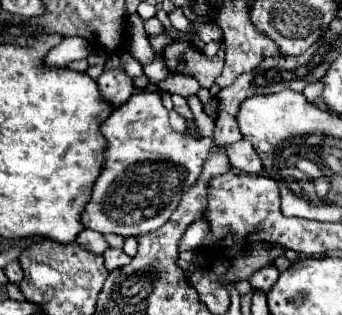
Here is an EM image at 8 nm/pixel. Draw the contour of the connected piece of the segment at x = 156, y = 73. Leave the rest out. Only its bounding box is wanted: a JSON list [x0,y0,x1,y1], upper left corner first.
[143,58,169,92]

